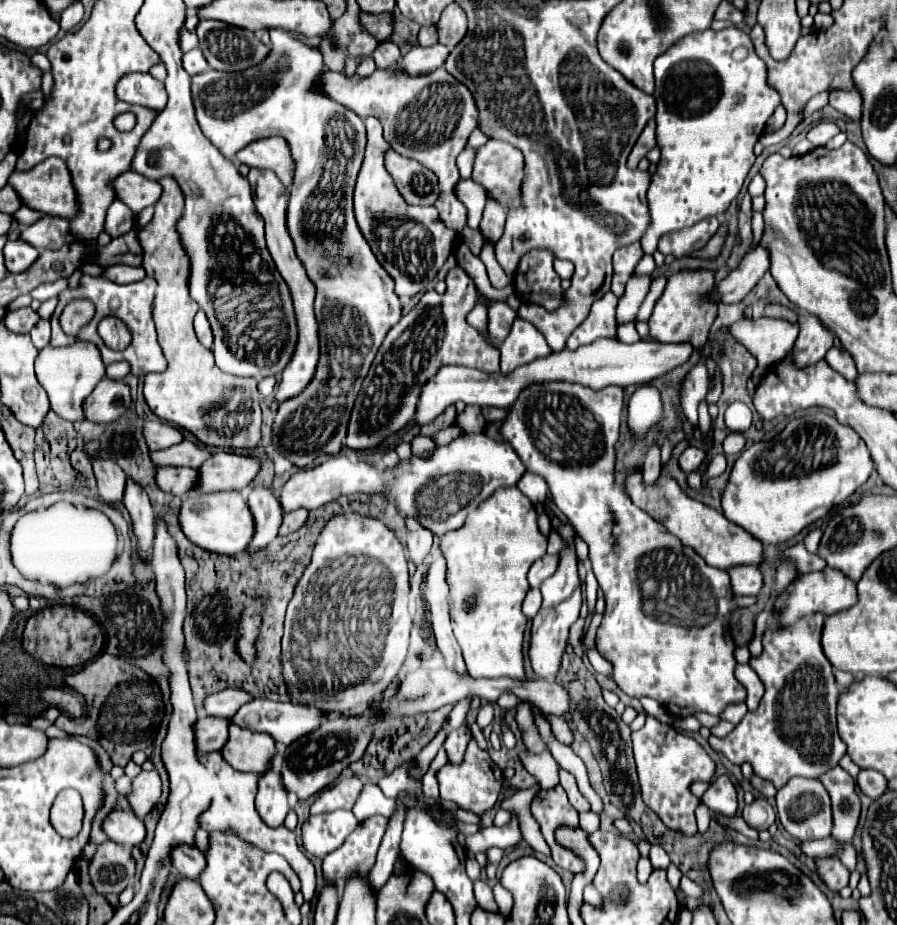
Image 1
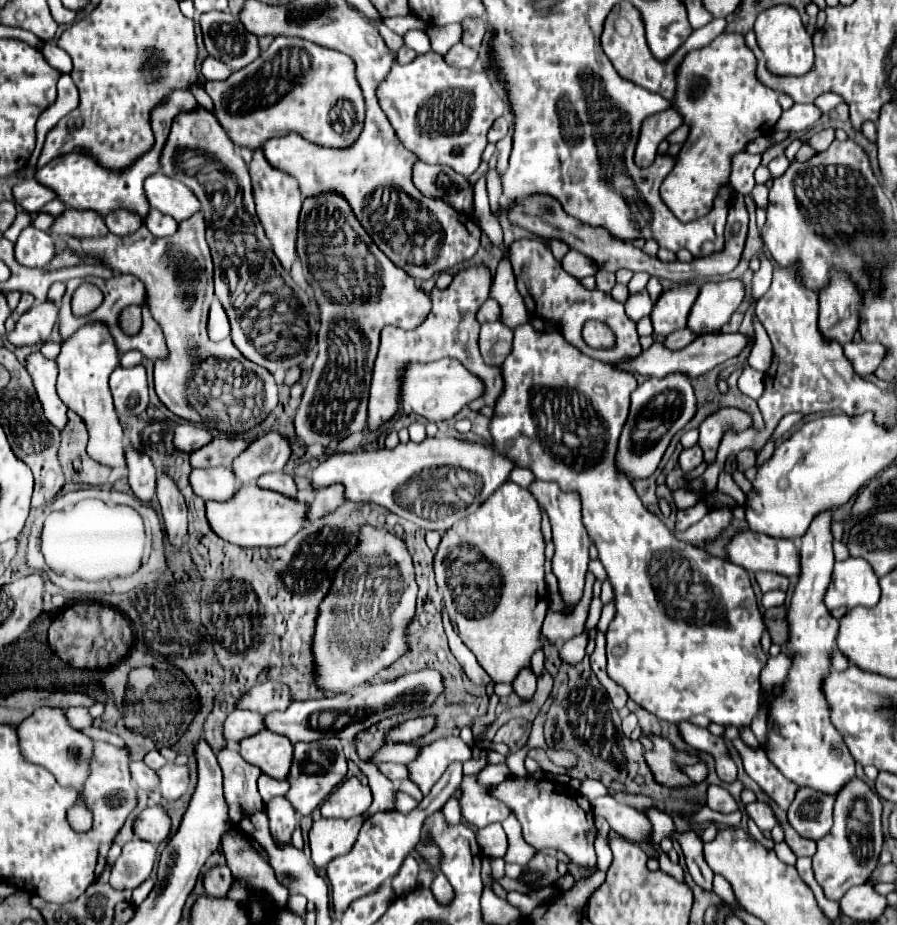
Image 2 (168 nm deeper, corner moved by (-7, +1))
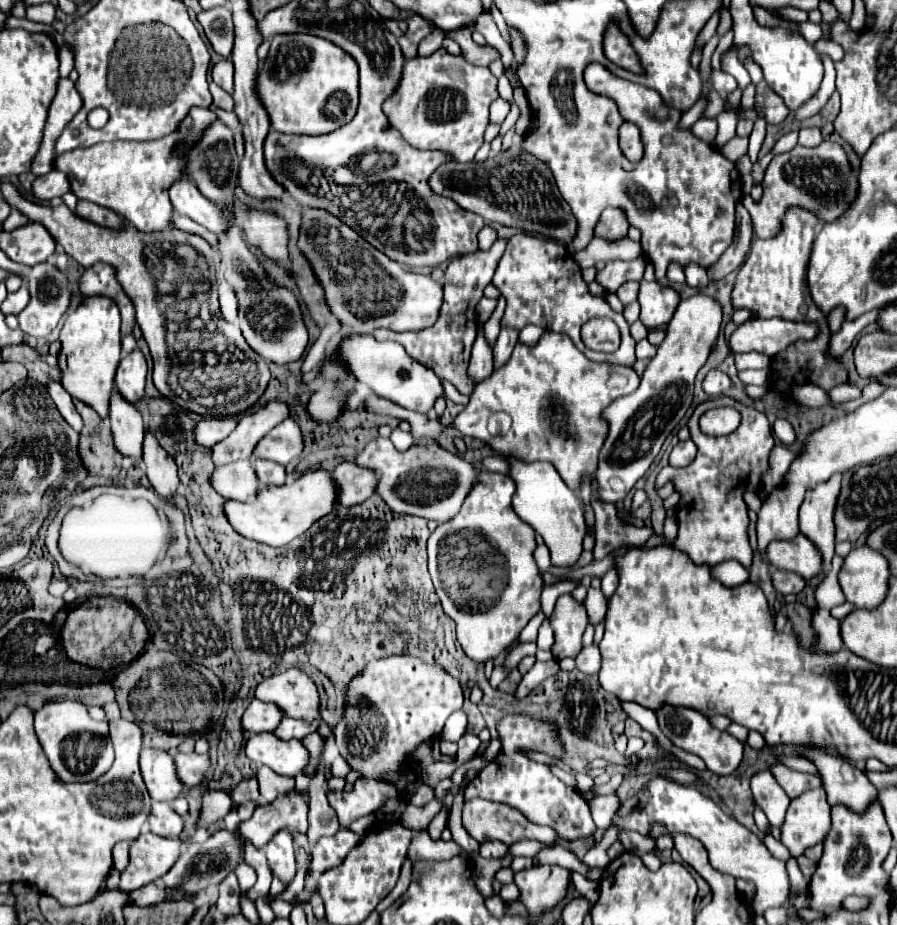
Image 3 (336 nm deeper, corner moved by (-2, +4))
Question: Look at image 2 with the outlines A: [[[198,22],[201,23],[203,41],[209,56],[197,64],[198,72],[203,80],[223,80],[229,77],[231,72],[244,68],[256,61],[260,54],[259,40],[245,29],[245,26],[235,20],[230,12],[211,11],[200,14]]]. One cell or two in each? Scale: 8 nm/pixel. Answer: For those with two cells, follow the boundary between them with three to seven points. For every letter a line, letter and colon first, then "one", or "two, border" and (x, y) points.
A: two, border (209, 56), (214, 56), (224, 62), (232, 71)

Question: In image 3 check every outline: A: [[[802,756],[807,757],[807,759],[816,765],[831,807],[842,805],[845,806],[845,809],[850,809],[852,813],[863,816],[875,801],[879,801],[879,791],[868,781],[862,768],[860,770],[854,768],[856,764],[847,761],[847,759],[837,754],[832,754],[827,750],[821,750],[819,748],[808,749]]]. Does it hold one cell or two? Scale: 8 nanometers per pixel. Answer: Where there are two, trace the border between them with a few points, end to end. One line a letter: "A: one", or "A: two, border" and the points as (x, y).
A: one

